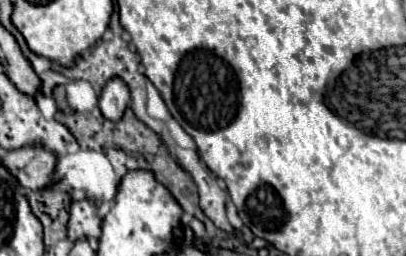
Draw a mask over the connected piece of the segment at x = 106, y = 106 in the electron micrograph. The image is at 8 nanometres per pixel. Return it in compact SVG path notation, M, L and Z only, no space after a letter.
M112 76L100 92L98 108L102 110L104 118L116 122L122 118L124 108L128 106L128 100L130 100L130 90L128 90L126 82L120 76Z

